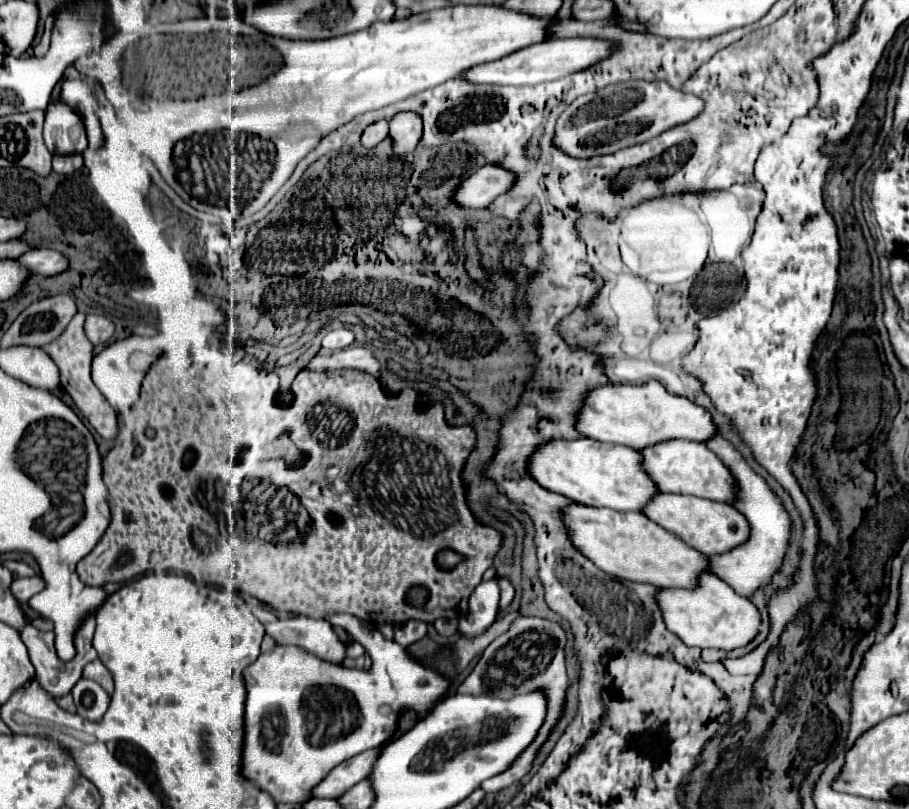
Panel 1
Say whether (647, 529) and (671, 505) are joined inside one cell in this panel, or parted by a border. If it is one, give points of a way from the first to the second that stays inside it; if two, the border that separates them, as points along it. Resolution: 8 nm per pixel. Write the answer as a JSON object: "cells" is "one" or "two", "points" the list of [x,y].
{"cells":"two","points":[[645,512],[647,518],[675,534],[675,536],[681,538],[689,546],[710,557]]}

